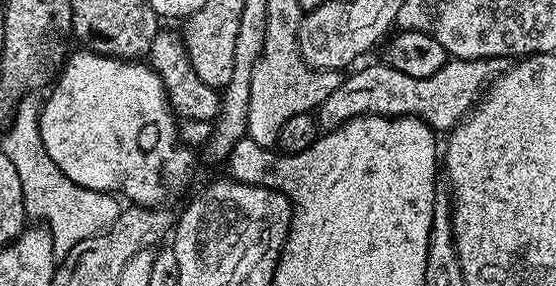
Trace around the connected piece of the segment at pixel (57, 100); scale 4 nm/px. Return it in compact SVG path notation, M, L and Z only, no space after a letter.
M87 48L77 51L65 61L40 107L40 135L50 160L82 188L129 198L133 206L163 207L167 198L178 197L191 184L196 158L193 147L180 142L178 119L168 105L162 80L143 61L107 58Z

